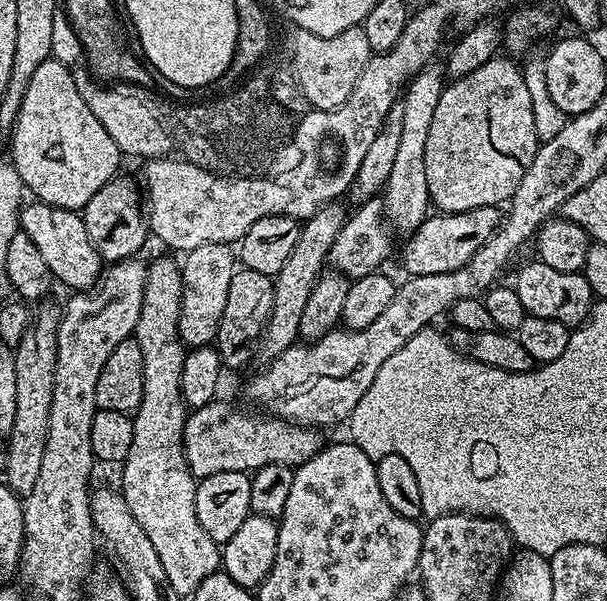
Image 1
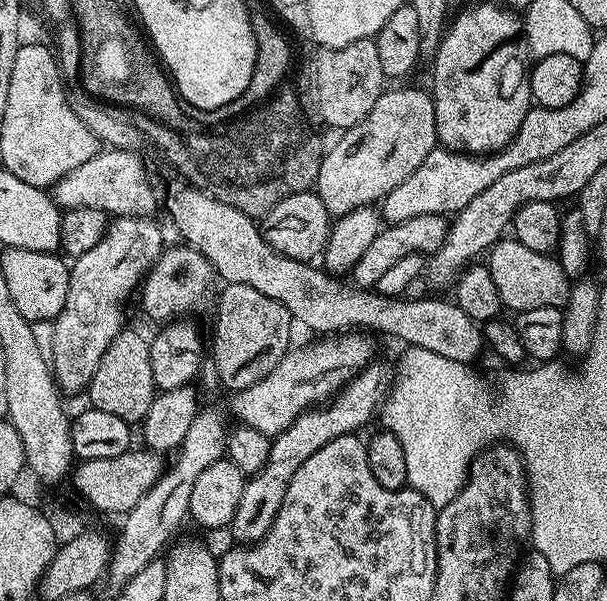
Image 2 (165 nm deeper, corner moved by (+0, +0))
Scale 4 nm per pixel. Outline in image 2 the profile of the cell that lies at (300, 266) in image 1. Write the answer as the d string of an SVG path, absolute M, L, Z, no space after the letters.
M396 88L393 92L392 89L386 90L378 98L378 102L374 102L374 110L370 110L370 114L366 114L362 122L341 131L339 136L325 155L319 157L321 169L314 173L314 191L322 198L329 217L332 218L344 216L355 208L366 208L383 201L390 190L394 190L394 186L402 186L402 182L406 182L406 178L410 178L410 174L414 174L414 170L422 166L426 154L438 147L434 102L425 89L424 92L420 88Z

